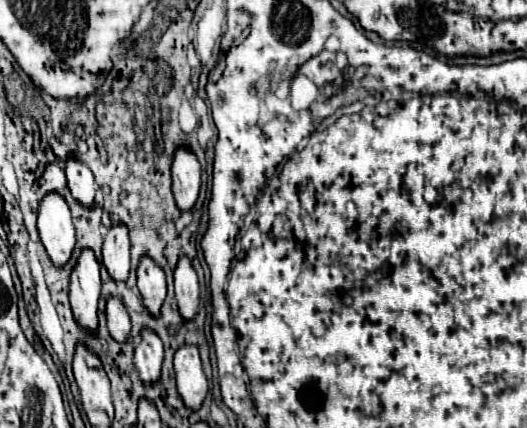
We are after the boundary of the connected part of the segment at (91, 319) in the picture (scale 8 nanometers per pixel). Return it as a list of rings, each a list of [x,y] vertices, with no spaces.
[[[82,250],[70,274],[70,306],[80,326],[98,328],[98,298],[100,298],[100,264],[94,250]]]

